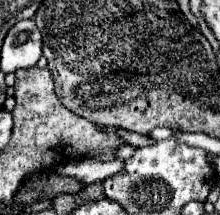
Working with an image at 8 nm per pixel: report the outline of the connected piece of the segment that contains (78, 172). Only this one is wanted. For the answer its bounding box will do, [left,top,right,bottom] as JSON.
[57,160,125,186]

